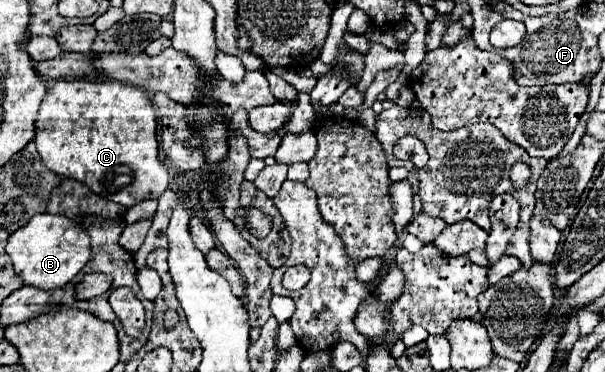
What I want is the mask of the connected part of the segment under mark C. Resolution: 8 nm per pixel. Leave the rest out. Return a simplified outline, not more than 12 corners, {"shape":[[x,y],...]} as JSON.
{"shape":[[57,80],[35,144],[43,164],[119,204],[159,198],[145,90]]}

